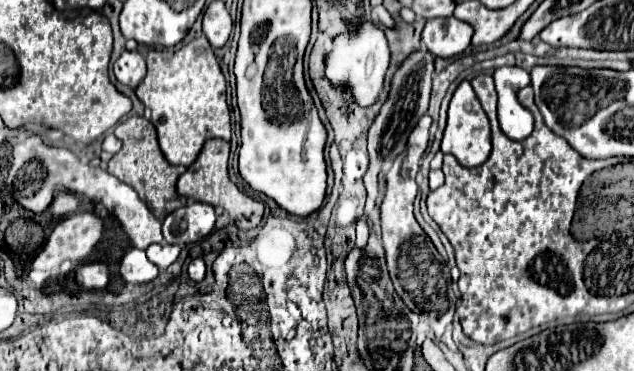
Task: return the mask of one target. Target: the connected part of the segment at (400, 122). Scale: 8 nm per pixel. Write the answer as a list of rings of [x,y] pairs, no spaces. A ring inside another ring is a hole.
[[[419,48],[415,52],[411,52],[403,64],[397,68],[397,72],[391,78],[391,90],[387,100],[381,104],[379,114],[375,116],[373,124],[369,126],[369,134],[367,134],[367,148],[369,148],[369,170],[365,174],[365,188],[367,188],[367,206],[365,206],[365,215],[367,216],[373,206],[375,206],[375,198],[379,196],[379,174],[383,170],[387,170],[393,160],[405,150],[409,132],[415,128],[415,122],[419,122],[419,118],[427,112],[429,106],[429,94],[431,94],[431,76],[433,76],[433,54],[429,54],[429,50]]]

